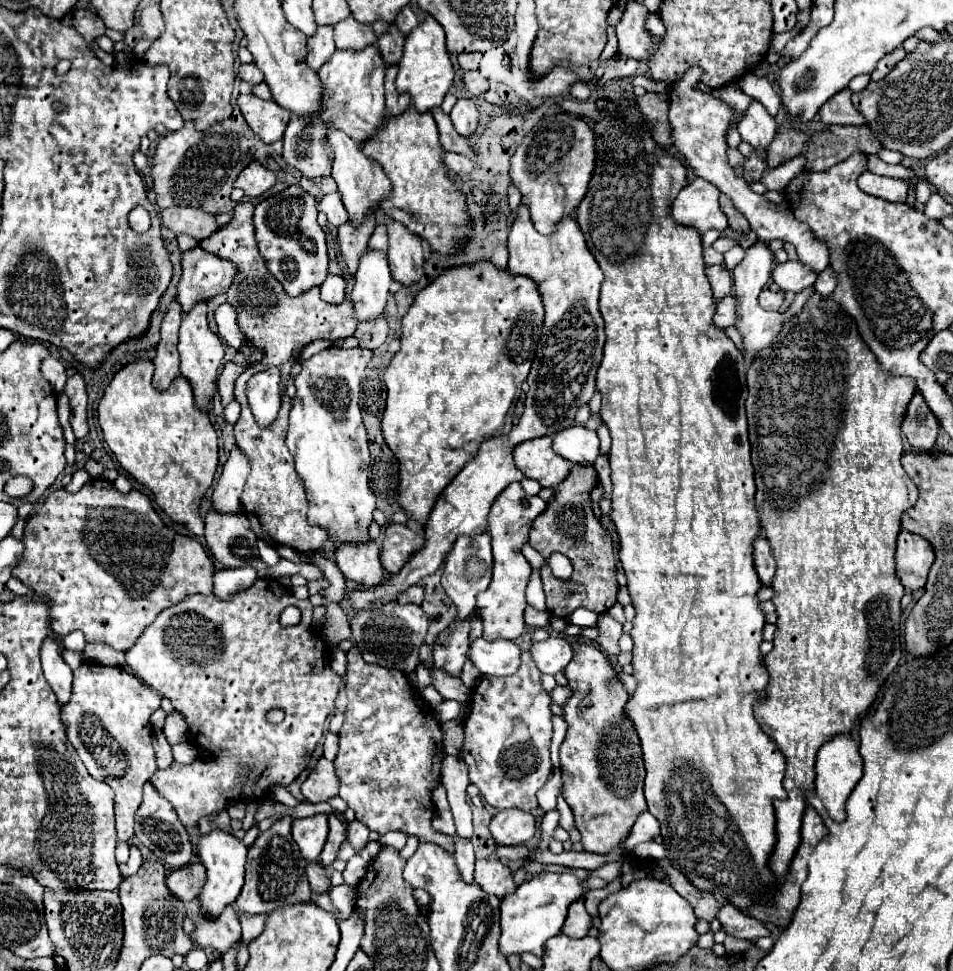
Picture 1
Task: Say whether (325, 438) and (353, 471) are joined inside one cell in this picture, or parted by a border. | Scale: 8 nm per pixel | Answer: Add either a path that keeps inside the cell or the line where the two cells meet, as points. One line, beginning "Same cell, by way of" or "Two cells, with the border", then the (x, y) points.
Same cell, by way of (339, 455)

